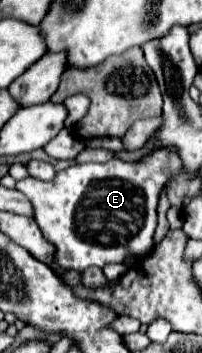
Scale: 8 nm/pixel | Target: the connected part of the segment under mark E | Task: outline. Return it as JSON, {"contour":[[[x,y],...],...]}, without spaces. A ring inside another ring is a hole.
{"contour":[[[169,145],[159,149],[139,161],[121,161],[111,159],[105,163],[85,163],[73,165],[55,175],[53,181],[41,179],[21,179],[17,189],[21,189],[35,209],[35,219],[45,233],[45,239],[57,249],[57,263],[63,269],[85,271],[87,267],[103,267],[107,263],[121,263],[125,257],[141,257],[153,247],[153,233],[157,227],[157,201],[161,189],[167,181],[183,171],[183,161],[179,159],[177,147]]]}

